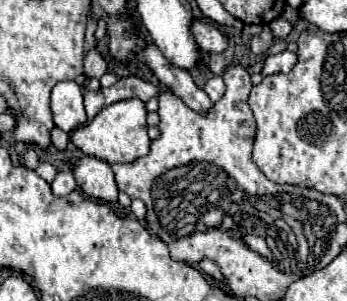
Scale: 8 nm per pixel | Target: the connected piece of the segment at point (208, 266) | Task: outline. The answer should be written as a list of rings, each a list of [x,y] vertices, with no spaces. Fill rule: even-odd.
[[[202,258],[200,260],[200,270],[204,270],[206,274],[210,274],[214,280],[222,280],[222,272],[220,272],[220,268],[212,262],[212,260],[208,260],[208,258]]]

